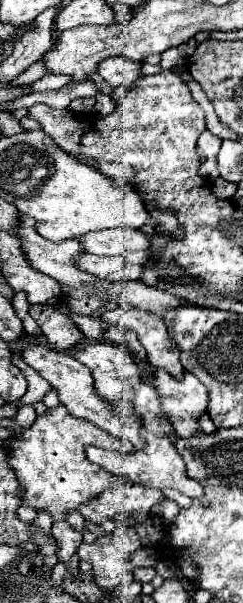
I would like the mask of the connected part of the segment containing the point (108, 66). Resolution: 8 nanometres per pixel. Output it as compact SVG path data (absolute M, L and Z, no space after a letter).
M123 56L107 58L99 64L97 72L109 86L129 86L141 76L141 62L133 62Z

